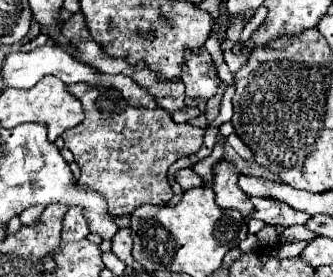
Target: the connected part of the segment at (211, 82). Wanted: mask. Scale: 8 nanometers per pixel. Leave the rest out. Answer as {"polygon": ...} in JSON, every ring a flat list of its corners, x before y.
{"polygon":[[202,49,196,55,186,53,182,81,186,85,186,95,188,97,210,99,216,93,216,89,220,85,220,79,218,79,216,67,214,67,206,49]]}

